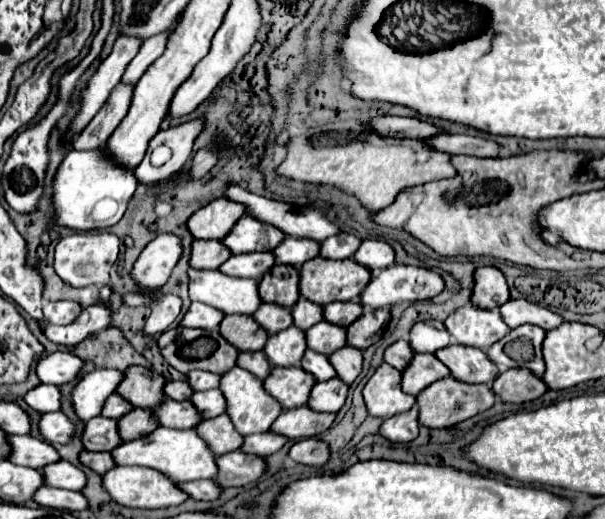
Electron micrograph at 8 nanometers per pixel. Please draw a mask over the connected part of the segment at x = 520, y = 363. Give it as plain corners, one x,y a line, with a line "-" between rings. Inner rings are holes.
523,324
511,330
505,338
495,342
487,356
499,366
499,370
527,368
535,376
543,376
545,362
541,356
541,344
545,330
533,324

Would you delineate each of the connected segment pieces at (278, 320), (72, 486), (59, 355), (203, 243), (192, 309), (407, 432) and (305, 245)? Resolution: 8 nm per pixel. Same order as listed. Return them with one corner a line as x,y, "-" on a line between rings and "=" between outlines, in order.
263,302
261,308
253,314
253,318
257,320
259,326
263,326
267,330
267,334
275,334
293,324
293,316
289,316
289,312
291,310
285,306
=
67,460
49,464
47,468
43,468
43,474
45,474
45,484
49,484
53,488
65,488
65,490
81,492
87,484
85,472
=
53,352
39,360
37,376
43,384
61,386
61,384
73,382
79,376
83,364
85,362
71,352
=
195,240
191,250
191,268
203,268
203,270
217,270
231,254
227,252
225,244
221,240
=
193,302
189,306
189,312
185,314
185,318
181,320
183,326
189,326
189,328
203,328
203,330
213,330
221,324
225,314
217,312
217,308
213,306
207,306
207,304
199,304
199,302
=
415,403
409,412
387,418
387,420
381,424
379,434
385,436
385,438
391,440
391,442
397,442
397,444
411,442
411,440
415,440
417,434
419,434
420,425
418,415
419,408
417,403
=
287,236
275,250
275,258
279,264
291,264
291,266
301,266
307,260
319,256
321,242
319,240
297,240
295,236

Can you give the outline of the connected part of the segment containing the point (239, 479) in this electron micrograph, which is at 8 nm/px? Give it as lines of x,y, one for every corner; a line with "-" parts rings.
235,450
217,458
219,476
217,482
223,488
229,486
247,486
257,482
267,472
267,460

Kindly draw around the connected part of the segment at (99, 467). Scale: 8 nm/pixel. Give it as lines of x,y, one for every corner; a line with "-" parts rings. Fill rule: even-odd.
85,450
85,452
81,452
81,462
99,474
105,474
105,472
109,472
109,468
117,466
111,452
89,452
89,450

